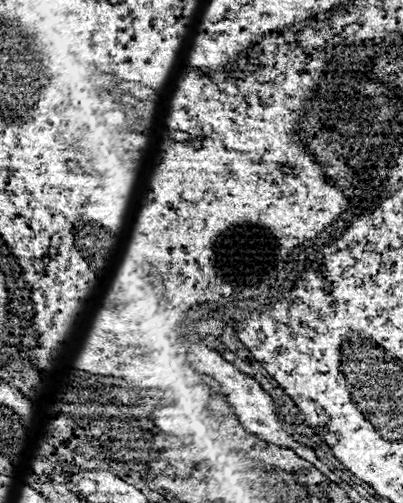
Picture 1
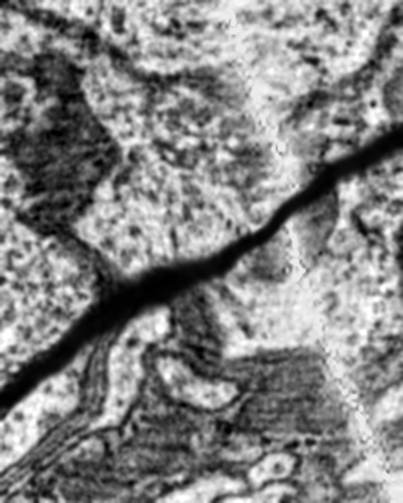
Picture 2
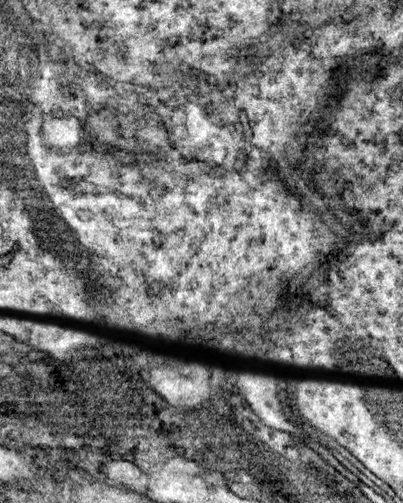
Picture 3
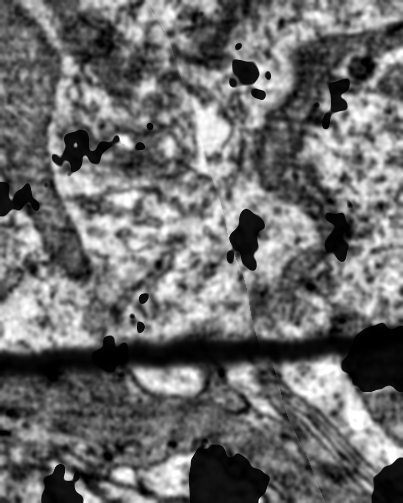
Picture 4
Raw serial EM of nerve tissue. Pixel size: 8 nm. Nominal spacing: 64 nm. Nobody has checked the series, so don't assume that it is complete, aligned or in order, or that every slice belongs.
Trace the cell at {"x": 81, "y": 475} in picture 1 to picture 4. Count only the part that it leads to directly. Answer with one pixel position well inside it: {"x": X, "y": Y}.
{"x": 123, "y": 475}

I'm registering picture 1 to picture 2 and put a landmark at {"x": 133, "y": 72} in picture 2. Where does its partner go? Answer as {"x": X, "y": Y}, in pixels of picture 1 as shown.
{"x": 235, "y": 50}

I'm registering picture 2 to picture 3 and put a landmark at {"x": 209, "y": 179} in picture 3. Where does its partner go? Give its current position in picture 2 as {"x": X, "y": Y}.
{"x": 193, "y": 168}

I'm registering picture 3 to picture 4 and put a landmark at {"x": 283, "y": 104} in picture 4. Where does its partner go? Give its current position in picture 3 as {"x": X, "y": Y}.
{"x": 292, "y": 120}

